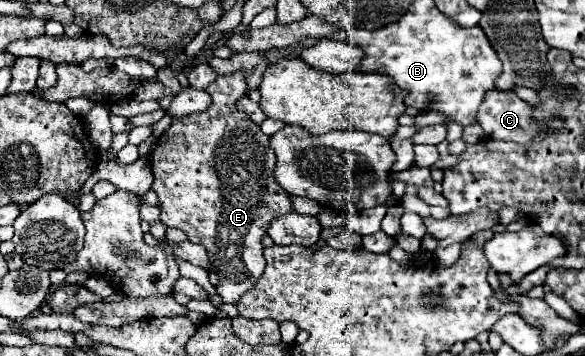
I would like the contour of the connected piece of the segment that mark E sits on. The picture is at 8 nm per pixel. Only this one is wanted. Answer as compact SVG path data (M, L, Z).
M244 71L220 75L206 91L212 97L210 107L204 113L172 119L172 125L164 131L162 139L158 139L158 145L150 155L154 173L152 189L158 195L160 221L168 227L182 229L192 243L206 247L210 265L220 277L216 285L218 295L224 303L238 305L240 297L254 289L256 281L262 277L266 265L262 257L262 237L274 217L292 211L292 197L274 179L276 155L270 149L270 137L262 133L246 113L238 113L236 109L236 101L248 93Z

